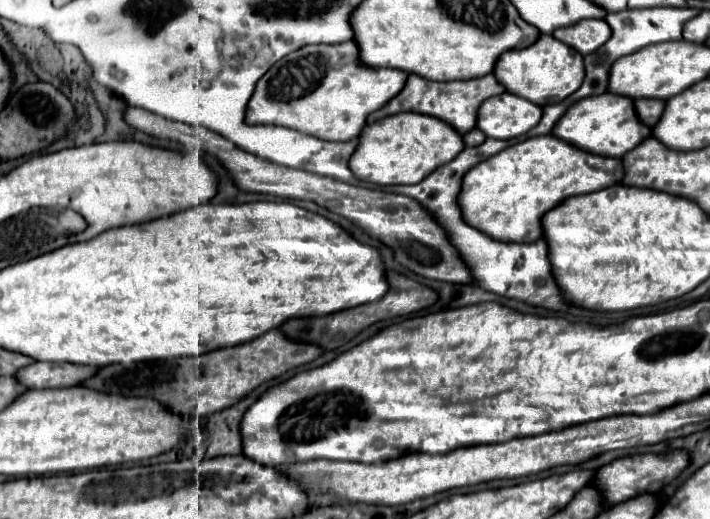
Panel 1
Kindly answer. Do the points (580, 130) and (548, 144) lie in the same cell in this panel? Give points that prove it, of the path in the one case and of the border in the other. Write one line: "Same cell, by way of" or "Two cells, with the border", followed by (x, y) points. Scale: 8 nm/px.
Two cells, with the border (552, 132), (556, 137), (567, 141), (570, 145), (574, 145), (574, 147), (579, 147), (604, 157), (623, 158)

